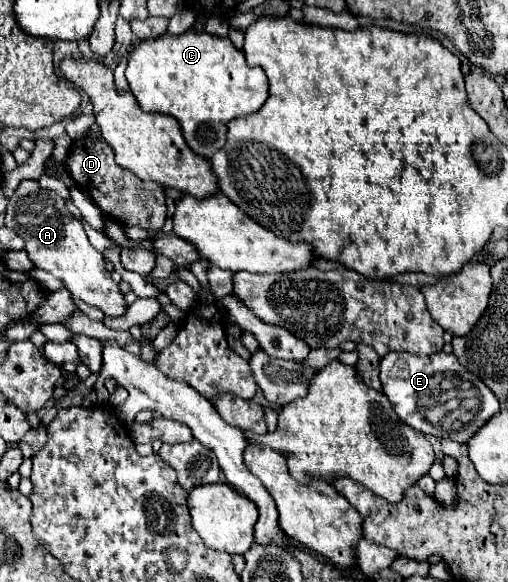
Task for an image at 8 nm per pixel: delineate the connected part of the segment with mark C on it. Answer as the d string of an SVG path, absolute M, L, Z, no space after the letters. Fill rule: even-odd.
M186 31L182 35L164 33L156 39L140 41L128 57L126 79L130 83L130 91L144 111L158 111L172 115L180 127L188 147L202 155L212 157L226 143L226 123L236 117L244 117L256 113L268 99L268 77L262 67L250 67L228 37L208 35L204 31Z

